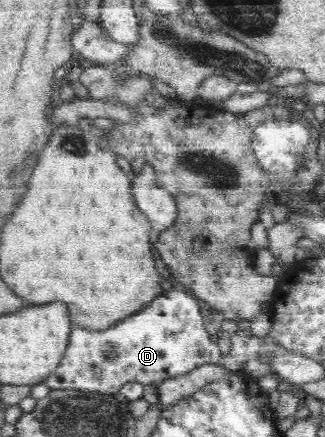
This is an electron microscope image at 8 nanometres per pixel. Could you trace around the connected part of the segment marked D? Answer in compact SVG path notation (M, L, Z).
M176 286L164 295L158 295L150 306L144 307L142 311L107 330L73 329L64 358L43 382L51 390L85 390L112 395L119 393L120 388L128 382L138 382L144 386L159 384L165 379L184 375L201 365L218 364L222 355L218 345L210 340L210 335L204 329L204 317L200 313L200 308L199 300L190 291Z

